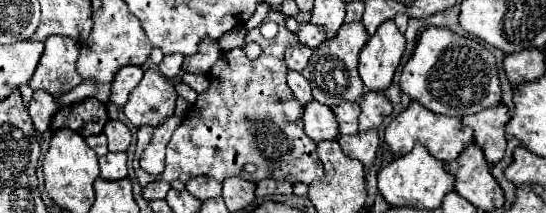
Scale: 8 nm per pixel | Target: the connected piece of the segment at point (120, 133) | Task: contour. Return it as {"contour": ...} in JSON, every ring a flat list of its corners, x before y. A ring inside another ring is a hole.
{"contour":[[109,121,103,129,109,139,109,151,127,151,131,145,131,131,121,121]]}

